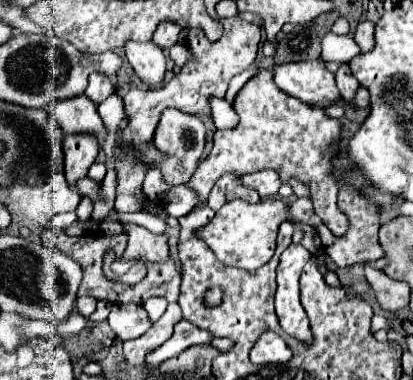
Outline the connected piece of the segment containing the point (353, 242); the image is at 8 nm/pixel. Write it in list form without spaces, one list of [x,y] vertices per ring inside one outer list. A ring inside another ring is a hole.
[[[346,184],[340,192],[340,210],[348,216],[348,230],[342,236],[334,236],[330,230],[316,230],[320,234],[322,240],[322,248],[324,252],[332,258],[332,262],[336,266],[350,266],[356,262],[364,262],[364,260],[376,260],[382,258],[384,252],[378,244],[378,228],[380,228],[380,220],[378,220],[378,206],[376,204],[368,204],[360,194],[358,188]]]

